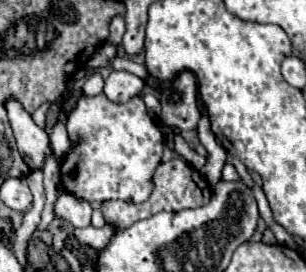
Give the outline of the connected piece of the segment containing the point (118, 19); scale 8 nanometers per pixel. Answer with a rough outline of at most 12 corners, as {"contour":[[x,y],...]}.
{"contour":[[123,16],[113,18],[107,42],[121,44],[125,32]]}

